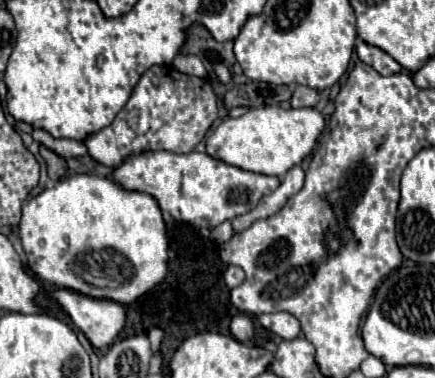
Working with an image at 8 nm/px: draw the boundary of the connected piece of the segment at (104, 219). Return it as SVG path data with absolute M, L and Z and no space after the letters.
M71 175L59 179L55 187L41 191L23 205L19 237L27 255L27 267L37 279L97 299L111 299L123 305L133 303L163 281L167 273L167 235L157 201L147 193L125 191L105 177Z

